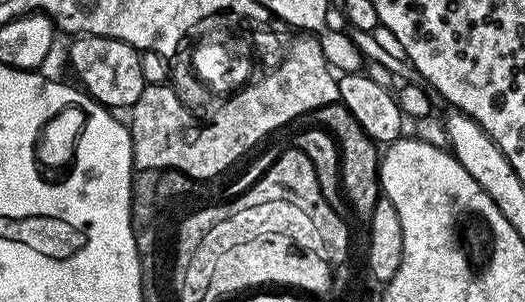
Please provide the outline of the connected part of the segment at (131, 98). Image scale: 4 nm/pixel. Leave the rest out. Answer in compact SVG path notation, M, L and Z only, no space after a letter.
M78 35L71 41L74 42L70 45L70 65L79 77L77 80L81 88L111 111L129 110L147 86L144 75L140 75L139 50L133 49L128 43L107 37Z

